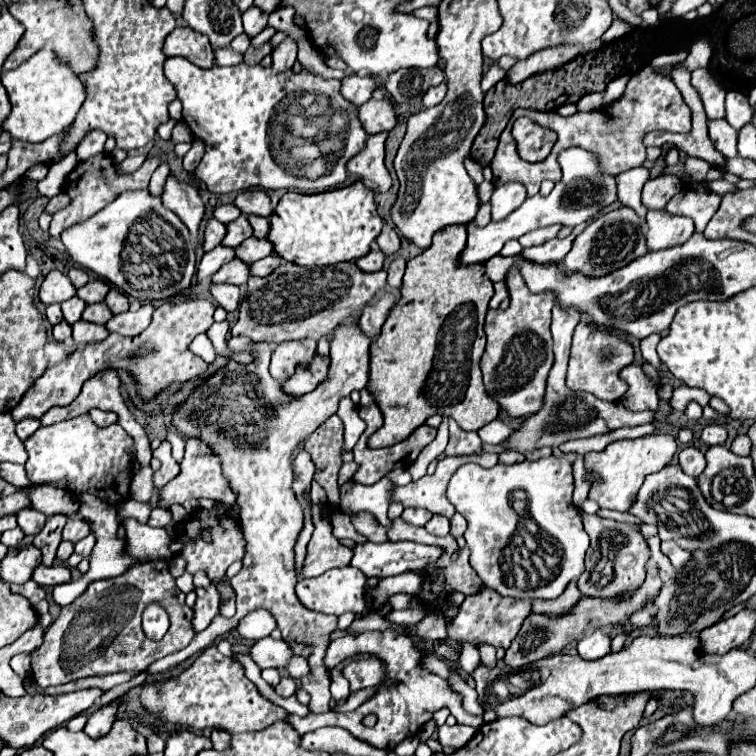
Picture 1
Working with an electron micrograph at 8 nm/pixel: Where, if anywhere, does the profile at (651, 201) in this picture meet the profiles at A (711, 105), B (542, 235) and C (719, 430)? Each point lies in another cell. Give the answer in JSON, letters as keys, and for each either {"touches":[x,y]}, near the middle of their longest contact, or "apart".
{"A":"apart","B":"apart","C":"apart"}

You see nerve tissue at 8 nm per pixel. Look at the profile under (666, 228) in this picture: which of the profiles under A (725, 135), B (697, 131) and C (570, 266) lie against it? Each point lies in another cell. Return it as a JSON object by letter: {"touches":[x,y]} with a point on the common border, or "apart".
{"A":"apart","B":"apart","C":{"touches":[645,235]}}

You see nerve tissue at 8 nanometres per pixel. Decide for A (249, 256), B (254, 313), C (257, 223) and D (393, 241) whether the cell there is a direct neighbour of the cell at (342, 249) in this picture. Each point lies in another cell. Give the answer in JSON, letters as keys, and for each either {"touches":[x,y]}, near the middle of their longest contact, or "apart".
{"A":{"touches":[271,244]},"B":{"touches":[316,267]},"C":{"touches":[268,228]},"D":{"touches":[379,234]}}

